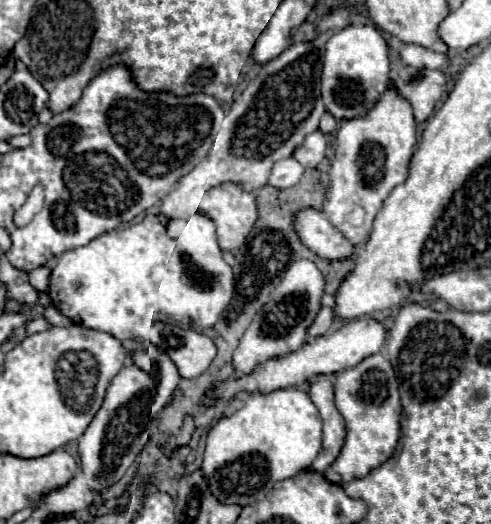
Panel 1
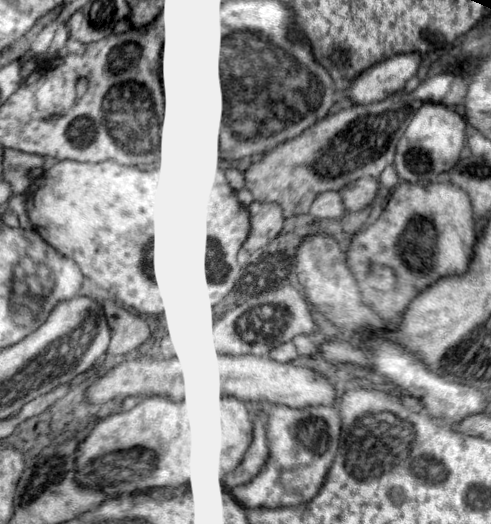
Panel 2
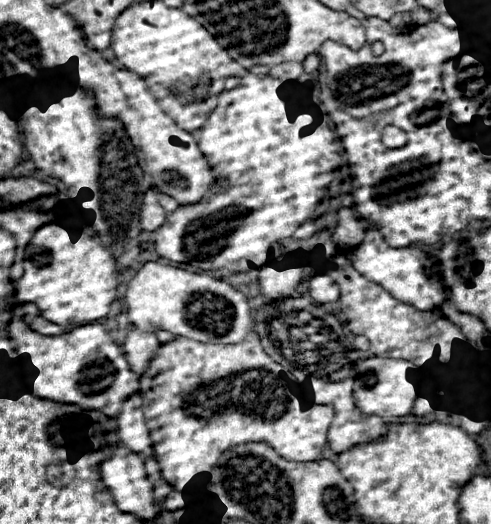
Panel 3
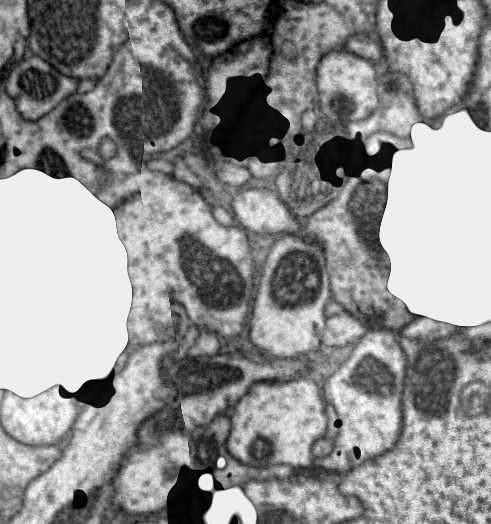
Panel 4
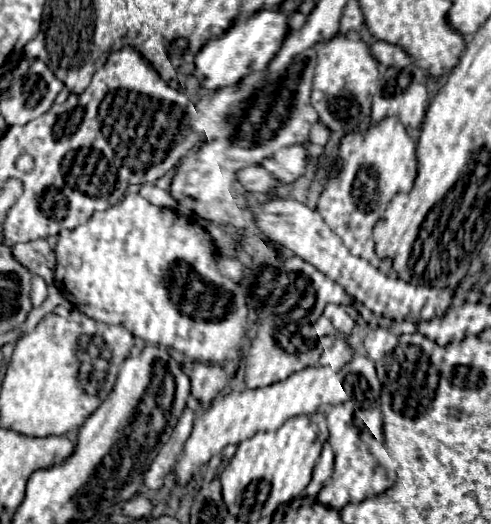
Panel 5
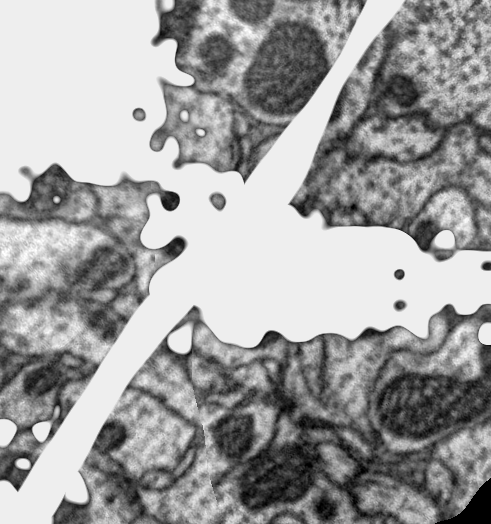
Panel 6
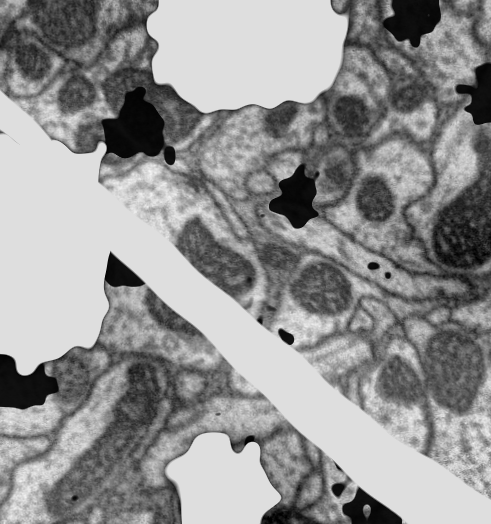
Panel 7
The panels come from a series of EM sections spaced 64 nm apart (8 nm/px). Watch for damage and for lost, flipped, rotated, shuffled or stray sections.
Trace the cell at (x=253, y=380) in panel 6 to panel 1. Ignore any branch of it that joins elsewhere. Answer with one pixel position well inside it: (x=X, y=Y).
(x=323, y=323)

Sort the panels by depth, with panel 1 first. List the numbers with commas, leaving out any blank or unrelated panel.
1, 2, 5, 7, 6, 4, 3

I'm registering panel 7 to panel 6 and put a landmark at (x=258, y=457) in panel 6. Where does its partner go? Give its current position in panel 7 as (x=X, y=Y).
(x=430, y=376)

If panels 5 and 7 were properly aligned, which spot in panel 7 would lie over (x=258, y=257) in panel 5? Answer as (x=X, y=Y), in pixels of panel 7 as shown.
(x=262, y=230)

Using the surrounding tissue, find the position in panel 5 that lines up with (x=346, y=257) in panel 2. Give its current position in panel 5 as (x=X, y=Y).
(x=322, y=218)

